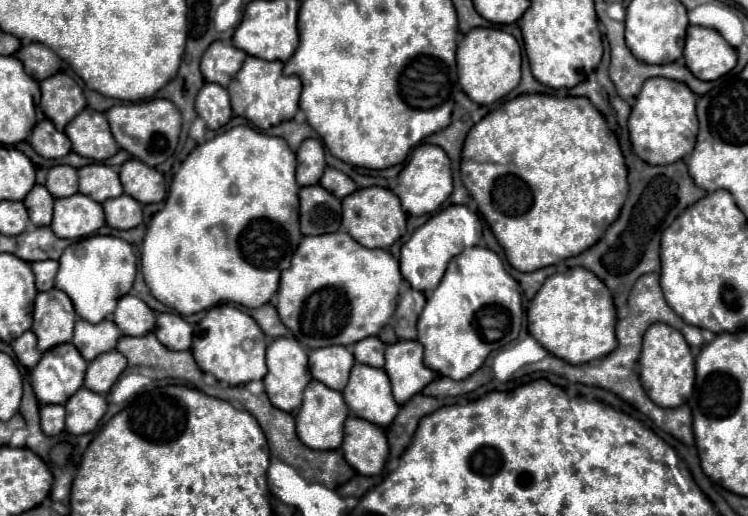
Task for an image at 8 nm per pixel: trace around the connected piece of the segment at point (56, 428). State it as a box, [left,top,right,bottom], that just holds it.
[40,404,66,436]

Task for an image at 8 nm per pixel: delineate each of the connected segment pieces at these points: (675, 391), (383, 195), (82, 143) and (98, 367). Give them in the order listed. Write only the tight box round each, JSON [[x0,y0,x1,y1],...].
[[640,322,694,408],[342,186,404,248],[64,108,118,160],[84,350,126,394]]

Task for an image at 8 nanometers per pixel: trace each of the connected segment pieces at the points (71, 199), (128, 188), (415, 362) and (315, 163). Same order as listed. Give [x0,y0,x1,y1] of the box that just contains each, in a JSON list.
[[52,194,104,238],[120,158,166,204],[386,340,434,404],[296,138,326,186]]

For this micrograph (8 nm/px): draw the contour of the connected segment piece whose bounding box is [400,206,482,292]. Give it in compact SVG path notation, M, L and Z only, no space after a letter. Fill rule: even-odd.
M448 206L438 214L434 214L426 224L416 228L410 240L402 246L400 272L414 290L432 292L440 284L448 262L464 248L476 246L480 238L482 238L482 224L478 214L472 212L468 206Z

